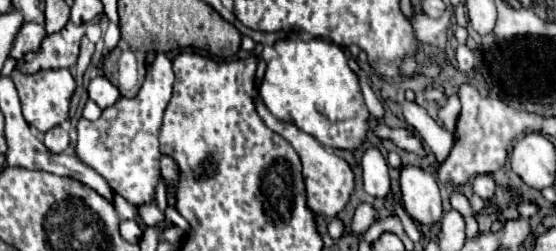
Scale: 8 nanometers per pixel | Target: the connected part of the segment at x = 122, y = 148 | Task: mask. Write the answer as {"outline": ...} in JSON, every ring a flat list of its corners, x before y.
{"outline":[[156,53,152,65,146,67,146,81,134,99,122,97,120,103,104,109,100,119,78,123,76,155,82,163,96,169,110,187,120,193,128,203,142,205,152,201,156,181,160,177,160,145,158,135,164,111,170,103,174,85,172,63,164,53]]}

